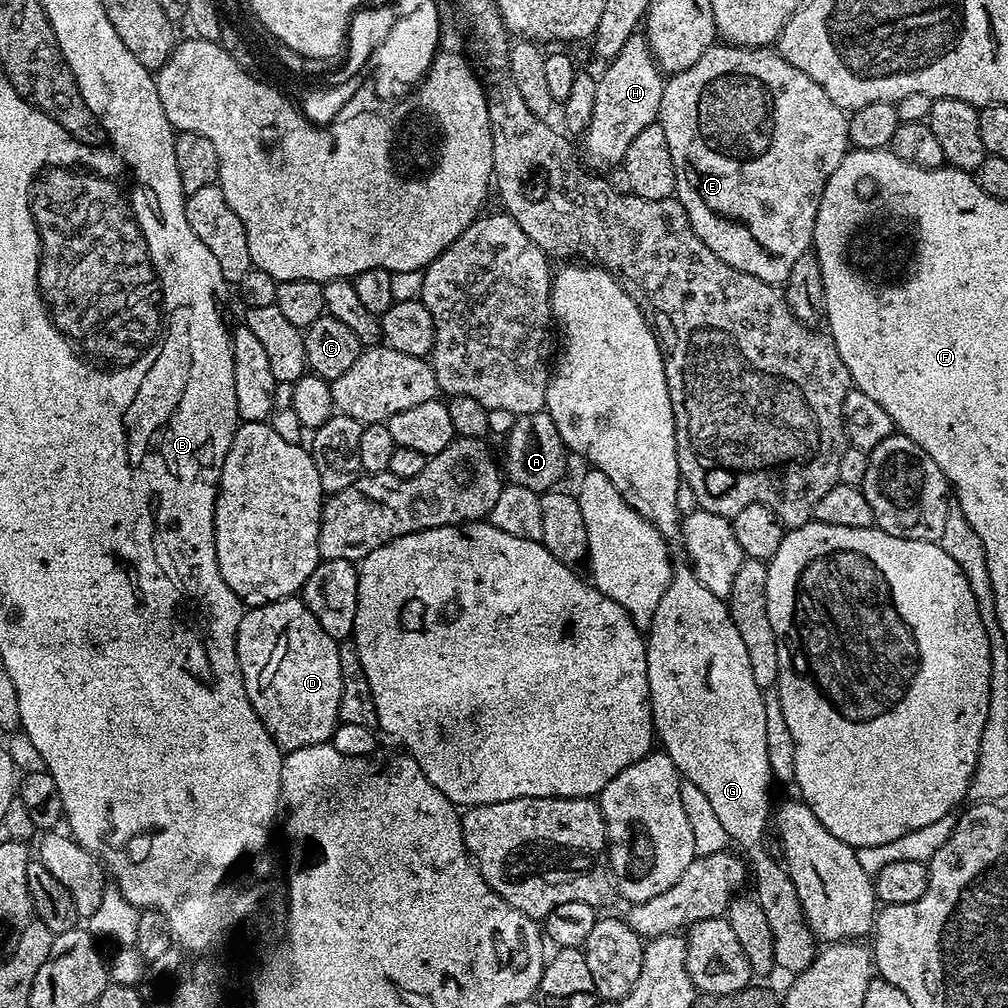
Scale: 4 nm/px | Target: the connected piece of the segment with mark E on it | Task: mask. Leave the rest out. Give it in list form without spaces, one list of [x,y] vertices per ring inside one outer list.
[[[720,42],[708,48],[706,54],[702,54],[702,58],[698,58],[698,62],[690,66],[690,70],[682,70],[665,79],[658,123],[666,134],[666,146],[670,146],[670,158],[676,171],[674,196],[686,210],[694,234],[698,234],[698,238],[702,238],[702,242],[706,242],[706,246],[710,246],[710,250],[718,254],[718,258],[722,258],[722,262],[734,266],[734,270],[754,274],[754,278],[762,278],[762,282],[767,284],[783,285],[794,267],[794,262],[798,262],[798,258],[802,258],[802,254],[812,248],[814,222],[818,218],[818,206],[824,197],[826,182],[830,182],[830,174],[838,170],[842,158],[850,151],[845,109],[838,107],[830,94],[826,94],[826,90],[822,90],[822,86],[814,82],[814,78],[802,74],[798,66],[790,66],[790,62],[786,62],[779,51],[771,47],[738,48],[727,42]]]

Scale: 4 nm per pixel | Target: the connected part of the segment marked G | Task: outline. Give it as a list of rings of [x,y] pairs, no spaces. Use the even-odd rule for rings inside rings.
[[[684,566],[684,569],[677,571],[673,575],[666,586],[665,593],[662,594],[658,608],[654,610],[651,623],[646,628],[646,662],[648,663],[648,696],[652,699],[652,727],[655,735],[662,743],[663,751],[674,762],[676,771],[680,773],[685,781],[688,780],[708,799],[708,808],[712,811],[714,819],[720,823],[720,828],[733,840],[736,844],[748,848],[747,863],[750,865],[750,884],[756,887],[754,898],[762,906],[762,910],[766,914],[766,918],[770,922],[770,934],[774,938],[774,958],[776,959],[776,968],[792,972],[791,974],[799,974],[805,972],[810,966],[812,959],[816,957],[818,951],[818,941],[812,935],[810,926],[804,917],[804,911],[800,905],[798,898],[798,890],[794,890],[794,882],[788,877],[787,867],[779,859],[776,860],[764,848],[759,848],[759,844],[764,840],[764,831],[770,828],[770,813],[773,811],[772,804],[772,784],[774,785],[774,777],[770,770],[770,754],[766,754],[766,706],[764,705],[764,692],[758,686],[758,682],[754,682],[754,674],[750,671],[750,654],[746,654],[746,645],[742,643],[742,634],[738,634],[738,626],[734,626],[732,621],[732,613],[725,601],[718,599],[714,594],[710,594],[710,590],[706,590],[706,586],[702,586],[702,582],[698,582],[698,578],[692,572],[691,567]]]

